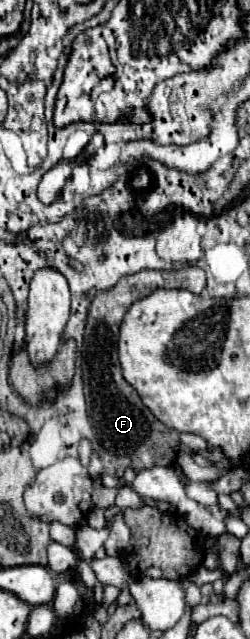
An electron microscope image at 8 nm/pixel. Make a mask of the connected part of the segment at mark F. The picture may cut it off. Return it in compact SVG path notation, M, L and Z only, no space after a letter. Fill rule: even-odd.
M187 266L183 270L143 270L133 276L125 276L119 284L107 292L99 292L89 308L85 344L83 344L83 382L87 408L91 416L91 426L99 440L99 456L103 460L103 468L111 476L123 476L125 468L145 470L153 466L171 466L177 458L179 432L161 424L151 410L141 402L137 392L129 382L125 382L121 374L121 364L117 358L117 340L119 340L119 324L125 312L137 300L149 296L157 288L183 288L193 294L203 294L205 290L205 272L199 266ZM159 426L159 436L157 436Z

